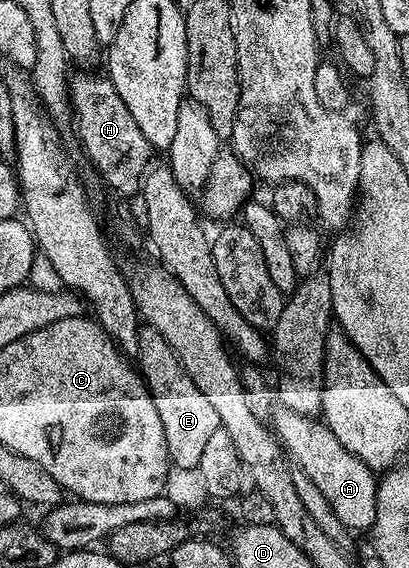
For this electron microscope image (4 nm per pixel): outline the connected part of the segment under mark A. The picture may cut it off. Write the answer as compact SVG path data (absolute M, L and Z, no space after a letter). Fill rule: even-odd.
M276 408L275 425L273 432L279 439L288 458L300 469L313 479L321 492L325 494L325 500L333 506L333 511L341 523L352 531L370 530L377 515L377 488L376 474L357 455L353 455L337 443L337 435L329 431L322 420L315 417L306 417L292 409Z

